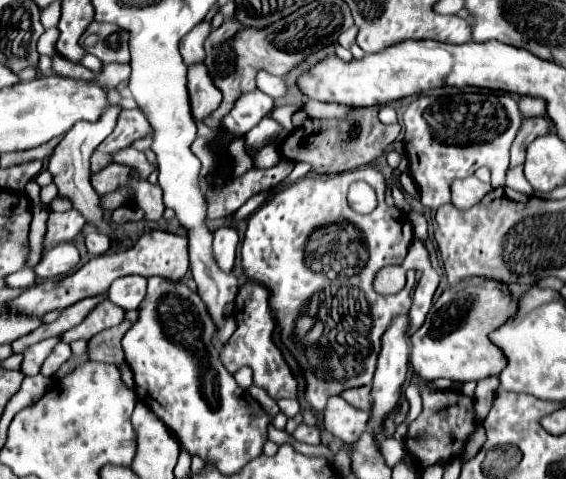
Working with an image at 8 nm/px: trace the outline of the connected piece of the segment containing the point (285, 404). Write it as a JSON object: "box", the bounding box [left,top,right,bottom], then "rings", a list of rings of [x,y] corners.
{"box":[279,400,301,418],"rings":[[[279,400],[279,408],[287,418],[293,418],[295,414],[301,412],[301,406],[297,400]]]}

